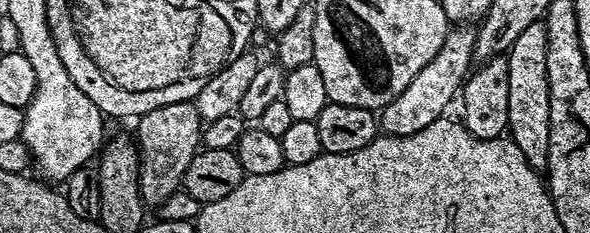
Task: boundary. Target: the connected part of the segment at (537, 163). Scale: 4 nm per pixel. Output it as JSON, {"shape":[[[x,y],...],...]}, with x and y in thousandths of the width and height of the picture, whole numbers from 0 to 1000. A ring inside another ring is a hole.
{"shape":[[[920,94],[897,107],[858,223],[864,296],[859,575],[871,622],[885,639],[885,674],[907,734],[929,725],[932,657],[932,348],[925,339],[925,124]]]}

